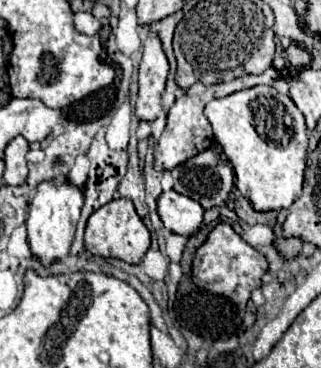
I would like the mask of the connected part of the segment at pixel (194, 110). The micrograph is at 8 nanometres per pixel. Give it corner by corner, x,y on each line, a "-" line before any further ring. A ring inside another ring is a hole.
268,68
266,72
258,74
258,76
242,76
242,78
236,78
232,82
220,82
220,84
214,84
214,86
206,86
200,84
200,82
194,82
186,92
178,94
176,96
176,102
174,106
170,108
168,112
168,124
156,144
156,152
154,152
154,168
156,170
172,170
176,168
178,164
186,162
188,158
208,150
214,142
214,134
212,134
212,126
208,122
208,118
204,116
204,106
212,100
212,98
220,98
220,96
228,96
232,92
238,92
238,90
246,90
246,88
252,88
252,86
258,86
258,84
270,84
270,86
276,86
282,94
288,94
288,82
278,74
278,70
274,68

